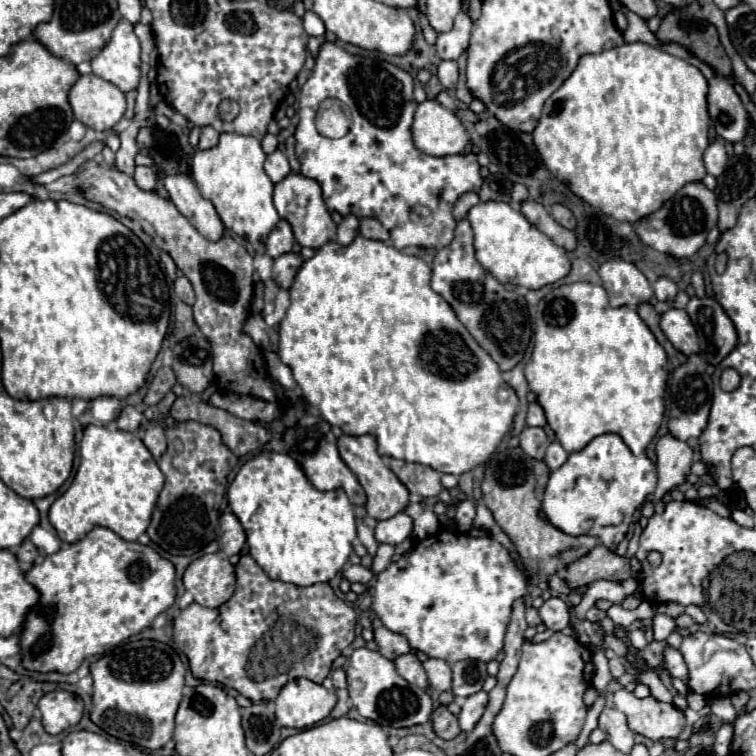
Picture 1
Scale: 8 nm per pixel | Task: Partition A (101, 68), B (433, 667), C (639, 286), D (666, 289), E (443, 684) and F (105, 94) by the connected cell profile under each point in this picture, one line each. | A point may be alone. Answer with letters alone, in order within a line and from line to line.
A
B E
C
D
F

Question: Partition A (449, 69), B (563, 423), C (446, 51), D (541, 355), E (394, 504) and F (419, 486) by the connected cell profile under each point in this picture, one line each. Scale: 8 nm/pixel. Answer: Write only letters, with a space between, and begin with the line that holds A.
A
B D
C
E
F

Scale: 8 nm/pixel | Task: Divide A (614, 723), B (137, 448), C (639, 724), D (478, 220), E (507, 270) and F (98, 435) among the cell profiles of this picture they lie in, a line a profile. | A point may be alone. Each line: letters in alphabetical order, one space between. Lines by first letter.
A
B F
C
D E

